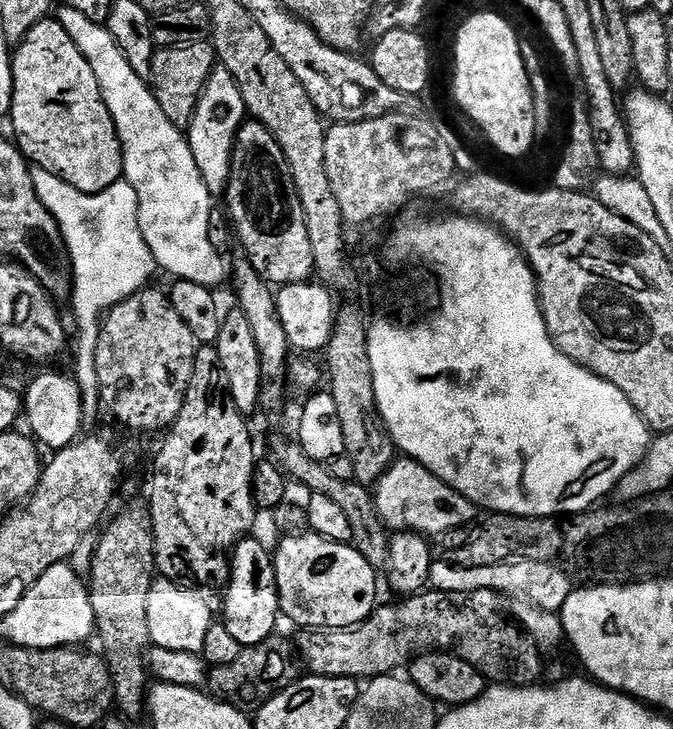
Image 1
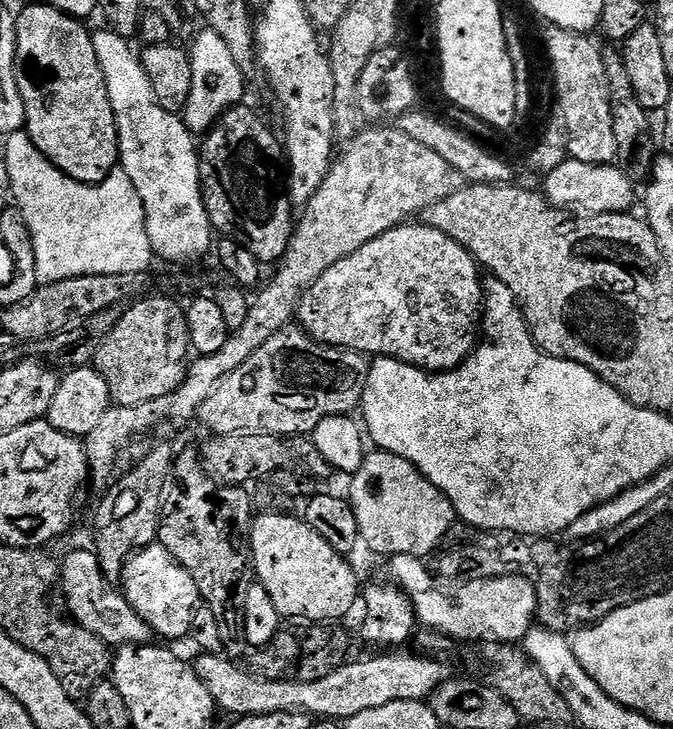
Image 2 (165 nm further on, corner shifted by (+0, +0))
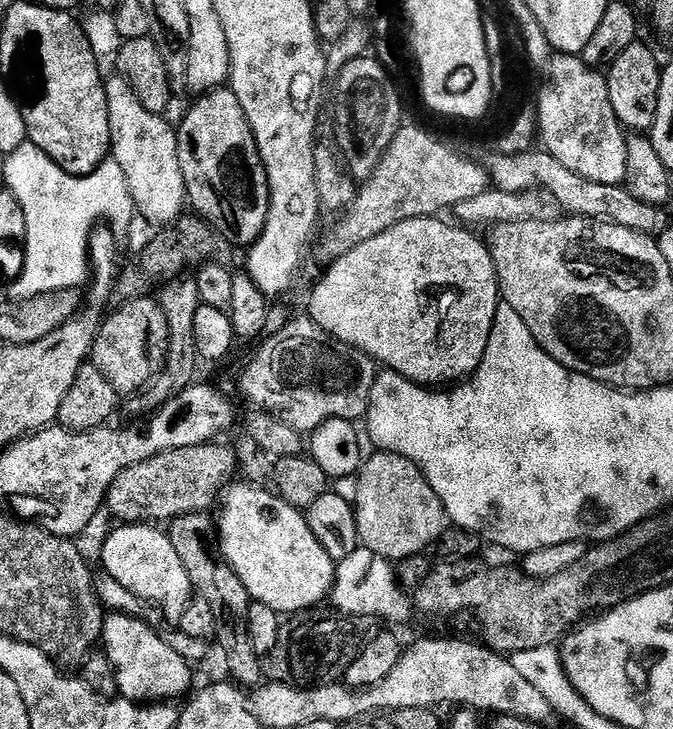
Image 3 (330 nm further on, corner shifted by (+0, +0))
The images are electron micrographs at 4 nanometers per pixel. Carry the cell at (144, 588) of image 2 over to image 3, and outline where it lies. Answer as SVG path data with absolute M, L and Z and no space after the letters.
M125 523L116 527L105 538L104 549L100 552L103 571L114 578L114 582L126 586L126 590L138 594L138 598L157 604L168 620L179 622L194 599L194 593L190 574L186 574L186 566L182 566L182 558L178 558L178 550L174 550L167 531L151 523Z

